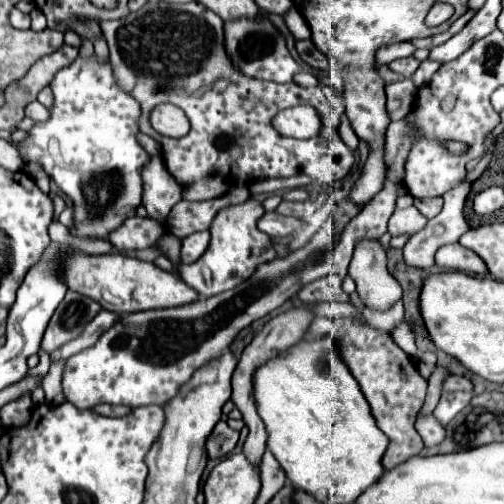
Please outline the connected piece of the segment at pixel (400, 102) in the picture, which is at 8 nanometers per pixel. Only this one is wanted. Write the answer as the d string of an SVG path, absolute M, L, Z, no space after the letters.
M401 80L401 82L387 84L385 87L386 110L391 122L401 120L409 113L414 100L412 93L416 90L413 80Z

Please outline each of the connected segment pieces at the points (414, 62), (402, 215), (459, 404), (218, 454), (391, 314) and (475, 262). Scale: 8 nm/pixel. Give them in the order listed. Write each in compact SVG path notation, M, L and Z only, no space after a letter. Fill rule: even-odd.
M409 56L409 58L401 58L401 60L393 60L393 62L389 64L389 68L391 68L393 72L405 76L405 78L411 78L411 74L419 68L419 60L413 58L413 56Z
M409 206L409 208L403 208L403 210L397 208L393 212L393 216L389 218L389 232L391 232L391 236L415 234L425 224L427 224L427 218L415 206Z
M443 392L435 408L435 416L439 418L439 422L449 424L471 402L471 396L471 392Z
M221 420L215 426L215 430L211 432L209 440L207 440L207 454L209 454L209 458L223 458L223 456L227 456L235 448L237 440L239 440L239 432L231 430L227 426L227 422Z
M397 302L391 310L387 312L373 312L373 310L363 310L363 316L365 320L377 328L377 330L383 330L383 332L393 332L393 328L403 320L403 304Z
M447 244L437 250L435 264L445 270L461 270L467 274L487 274L487 268L483 268L483 260L475 256L475 252L463 248L461 244Z

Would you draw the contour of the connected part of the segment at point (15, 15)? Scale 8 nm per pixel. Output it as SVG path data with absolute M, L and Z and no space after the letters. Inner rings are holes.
M13 8L13 12L11 12L11 24L13 24L15 28L19 28L19 30L29 30L31 18L27 16L27 20L25 20L25 14L19 12L17 8Z

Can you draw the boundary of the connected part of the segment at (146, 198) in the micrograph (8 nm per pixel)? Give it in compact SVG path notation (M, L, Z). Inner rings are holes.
M151 156L151 160L141 170L143 178L143 206L147 214L165 224L171 208L181 202L183 186L167 172L161 156Z

